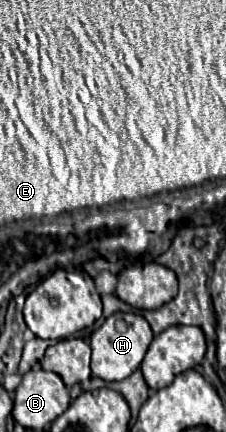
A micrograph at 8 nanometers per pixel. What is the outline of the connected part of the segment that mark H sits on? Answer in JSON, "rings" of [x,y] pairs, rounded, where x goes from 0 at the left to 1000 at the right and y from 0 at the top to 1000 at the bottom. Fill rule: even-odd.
{"rings":[[[500,725],[465,748],[403,775],[403,859],[456,882],[544,882],[562,877],[633,836],[659,799],[677,789],[677,766],[642,734],[597,725]]]}

